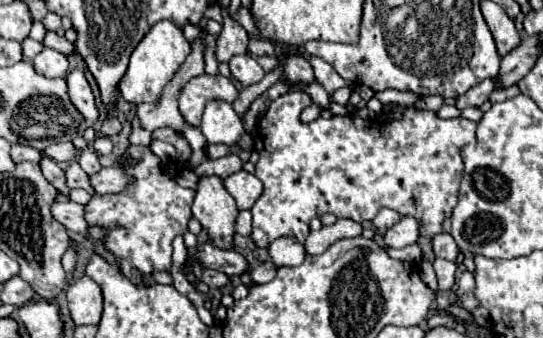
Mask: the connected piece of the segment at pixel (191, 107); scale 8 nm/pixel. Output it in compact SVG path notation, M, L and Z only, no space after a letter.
M202 74L192 78L180 92L180 112L190 126L200 126L204 106L210 100L224 100L232 104L238 98L238 88L226 76Z

